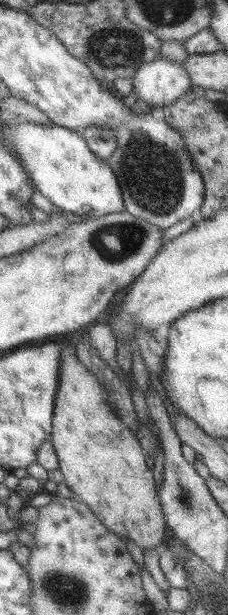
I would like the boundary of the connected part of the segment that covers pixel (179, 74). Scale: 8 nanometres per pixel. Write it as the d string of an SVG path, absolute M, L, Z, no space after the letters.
M159 54L150 63L141 65L130 79L132 81L132 93L136 96L136 100L147 103L149 107L152 107L152 111L170 105L186 91L189 91L192 85L182 63L166 61Z

